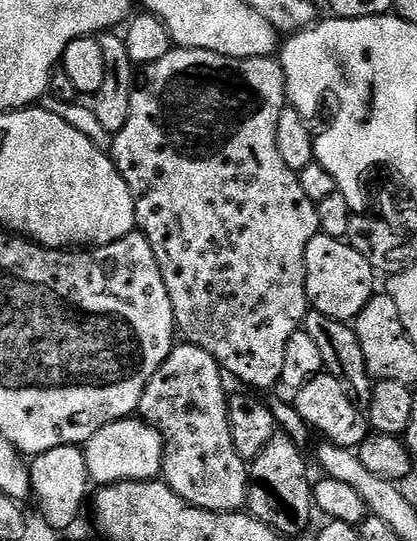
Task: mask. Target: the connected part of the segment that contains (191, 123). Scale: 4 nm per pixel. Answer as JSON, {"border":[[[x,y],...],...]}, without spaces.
{"border":[[[177,46],[163,58],[159,58],[159,62],[144,65],[142,72],[145,73],[142,76],[140,73],[139,83],[133,89],[127,126],[123,126],[123,130],[114,135],[111,155],[113,165],[117,167],[131,190],[131,198],[135,202],[137,228],[155,250],[155,262],[159,262],[163,282],[167,282],[167,294],[171,294],[177,331],[188,343],[207,350],[207,354],[215,357],[230,377],[238,376],[243,383],[250,384],[253,387],[250,389],[273,388],[280,382],[281,376],[283,380],[286,375],[287,346],[293,341],[294,334],[304,325],[305,313],[311,308],[305,281],[305,255],[311,238],[321,232],[317,205],[311,198],[307,198],[307,194],[303,194],[300,175],[291,171],[287,162],[283,162],[283,154],[279,154],[279,118],[287,107],[283,66],[280,59],[273,56],[231,58],[215,54],[211,50]]]}

